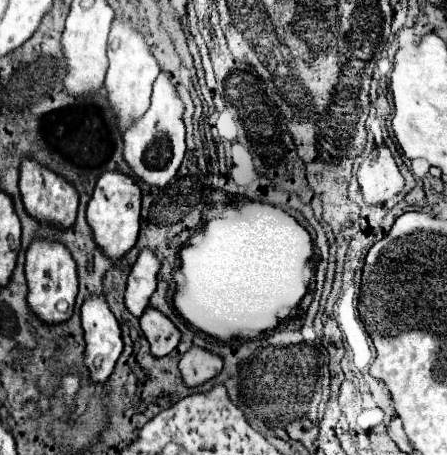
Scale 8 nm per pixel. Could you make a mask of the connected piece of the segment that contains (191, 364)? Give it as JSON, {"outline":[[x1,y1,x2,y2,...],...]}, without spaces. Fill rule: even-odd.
{"outline":[[192,347,182,355,178,367,182,373,182,383,186,387,198,387,222,371,222,359,206,349]]}

